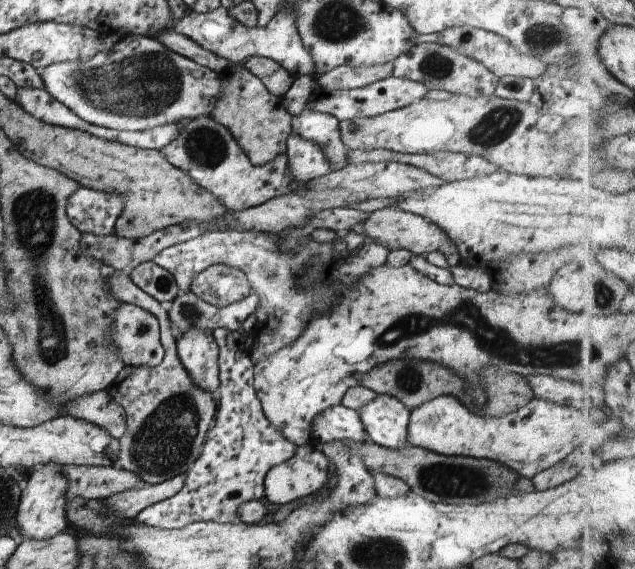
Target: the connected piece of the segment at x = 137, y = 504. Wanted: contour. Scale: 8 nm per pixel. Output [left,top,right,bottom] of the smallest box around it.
[104,475,185,520]

